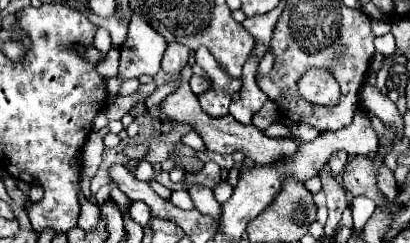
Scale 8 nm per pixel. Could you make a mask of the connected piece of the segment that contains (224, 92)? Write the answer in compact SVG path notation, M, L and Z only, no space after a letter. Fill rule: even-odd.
M200 47L196 51L196 63L202 69L206 69L208 77L212 79L212 87L208 91L204 91L202 95L198 95L198 101L200 101L202 111L208 113L210 117L224 117L228 113L230 103L232 103L232 95L236 91L240 91L242 81L228 77L220 69L220 65L212 57L212 53L208 49L204 49L204 47Z

